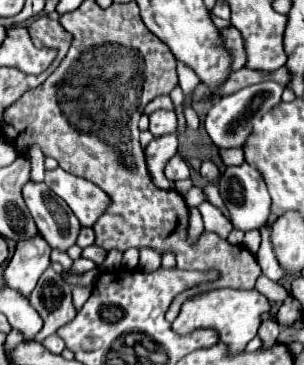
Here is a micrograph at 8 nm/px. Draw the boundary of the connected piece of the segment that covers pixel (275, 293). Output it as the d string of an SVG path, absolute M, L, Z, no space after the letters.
M261 275L261 277L257 279L255 289L257 289L259 293L263 293L269 301L285 301L285 297L287 297L287 291L285 291L279 283L273 283L271 279L267 279L265 275Z

